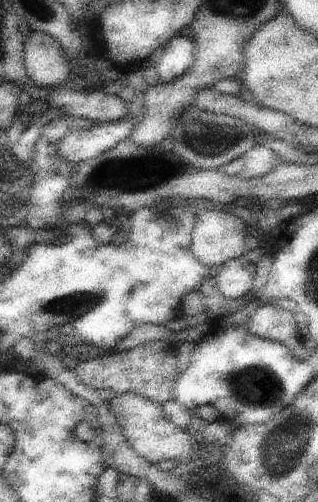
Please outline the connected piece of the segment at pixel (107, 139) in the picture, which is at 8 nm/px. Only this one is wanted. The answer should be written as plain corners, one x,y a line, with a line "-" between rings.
134,114
116,123
97,122
89,128
76,128
60,143
58,153
68,163
80,164
88,159
97,158
110,151
124,139
130,137
139,114

